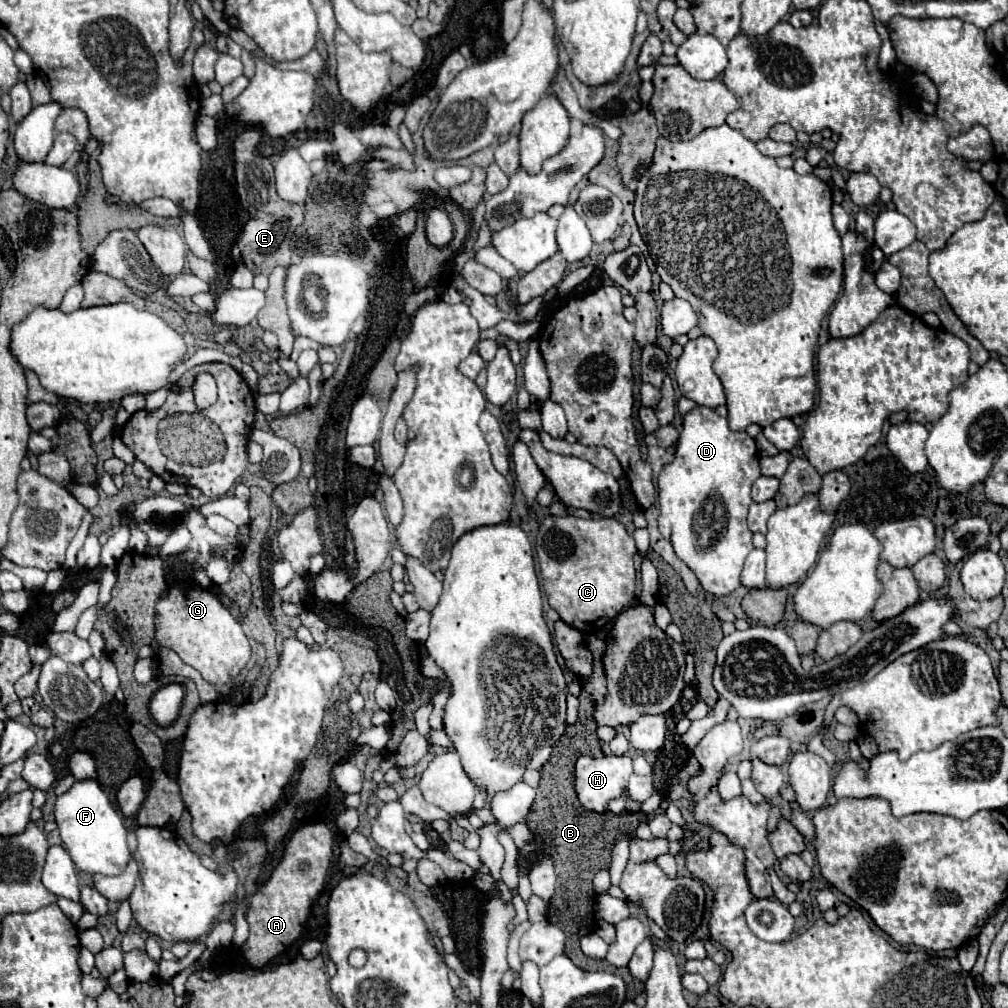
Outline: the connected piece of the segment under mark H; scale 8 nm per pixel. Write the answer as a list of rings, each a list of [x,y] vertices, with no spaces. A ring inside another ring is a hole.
[[[581,756],[575,764],[575,790],[579,802],[593,812],[605,812],[609,800],[623,794],[631,774],[629,756]]]

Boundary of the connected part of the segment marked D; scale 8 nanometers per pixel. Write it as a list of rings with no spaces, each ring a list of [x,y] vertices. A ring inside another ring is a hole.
[[[695,406],[689,414],[685,414],[683,418],[683,432],[679,436],[679,442],[677,442],[677,452],[675,452],[675,458],[673,462],[665,464],[659,478],[657,478],[657,486],[659,486],[659,508],[661,508],[661,514],[659,514],[659,530],[661,534],[673,544],[673,550],[677,554],[679,560],[683,560],[691,570],[693,574],[699,578],[701,586],[709,592],[709,594],[715,594],[715,596],[727,596],[731,594],[739,584],[741,584],[741,570],[743,570],[743,562],[747,558],[747,554],[753,550],[753,542],[751,542],[751,530],[747,528],[747,510],[751,506],[751,484],[761,476],[759,472],[759,454],[757,454],[757,444],[755,440],[747,434],[747,432],[735,432],[729,428],[729,422],[727,418],[721,418],[715,410],[711,408],[705,408],[705,406]]]

